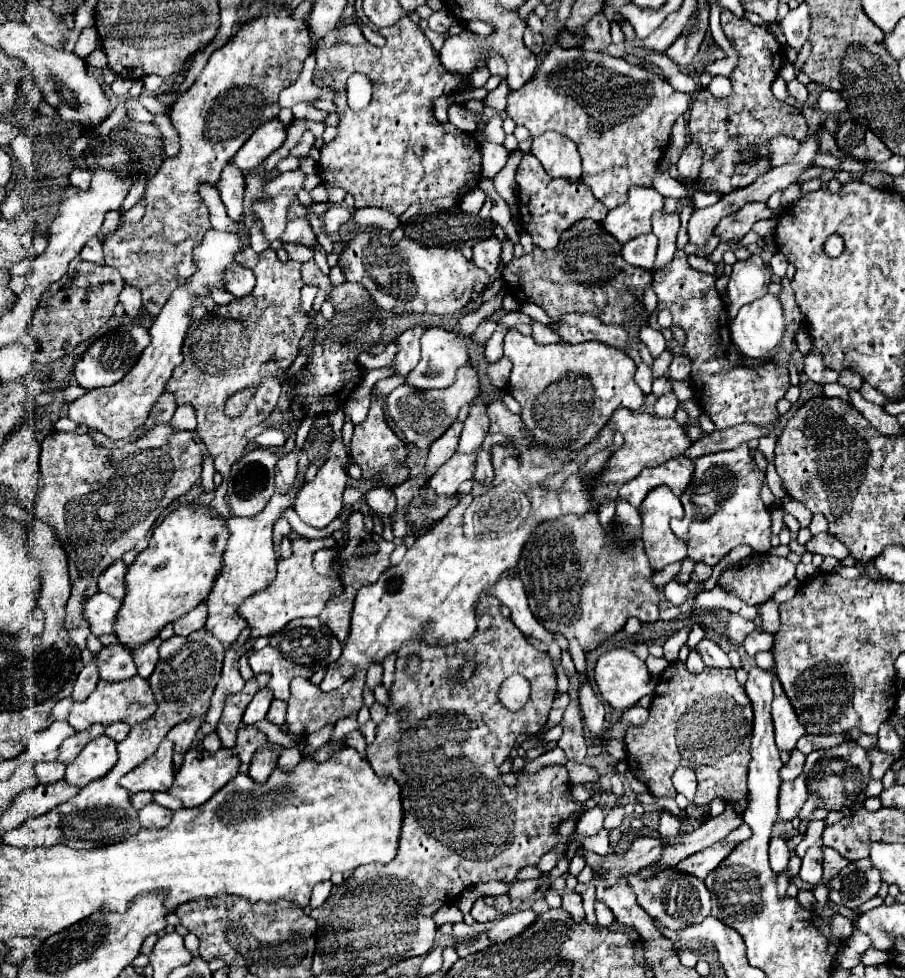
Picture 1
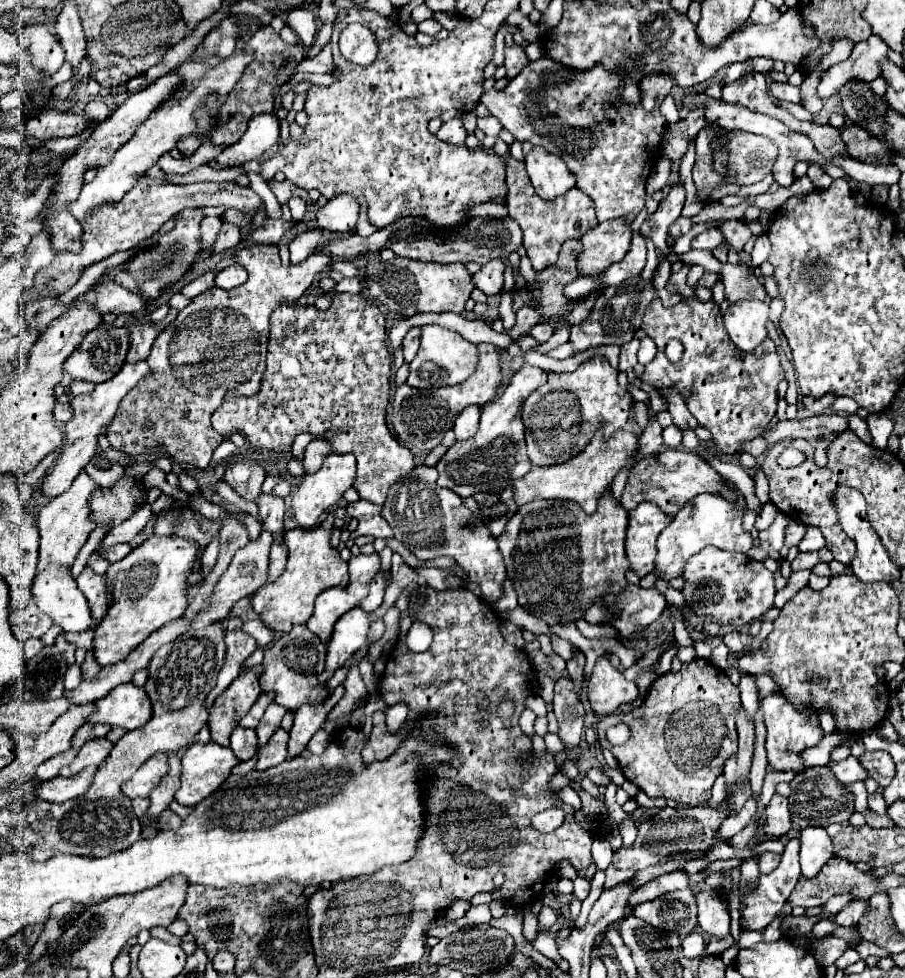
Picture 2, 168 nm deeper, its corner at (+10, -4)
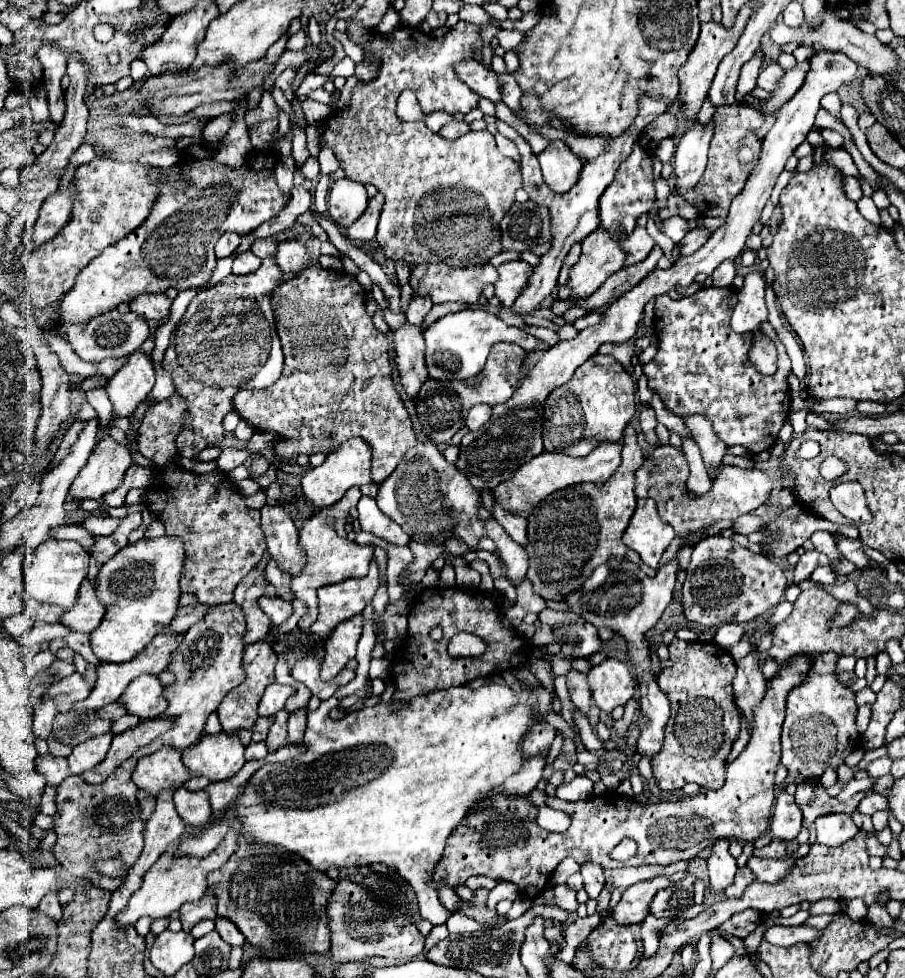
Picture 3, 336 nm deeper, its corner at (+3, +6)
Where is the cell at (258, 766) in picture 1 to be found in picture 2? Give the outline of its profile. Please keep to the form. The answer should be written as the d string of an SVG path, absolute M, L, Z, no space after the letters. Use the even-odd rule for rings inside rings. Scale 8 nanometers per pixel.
M278 729L270 741L266 743L266 747L260 747L258 753L256 753L256 765L254 765L254 771L264 771L264 769L270 769L270 767L276 767L280 765L288 753L286 753L286 745L288 745L288 733L284 729Z

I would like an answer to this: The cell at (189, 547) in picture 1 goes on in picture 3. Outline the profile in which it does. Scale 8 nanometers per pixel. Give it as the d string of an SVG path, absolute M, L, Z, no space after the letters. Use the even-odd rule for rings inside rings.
M177 537L141 539L113 555L99 571L95 591L107 613L91 633L91 649L103 663L125 663L141 653L153 637L169 625L179 607L179 577L185 549Z

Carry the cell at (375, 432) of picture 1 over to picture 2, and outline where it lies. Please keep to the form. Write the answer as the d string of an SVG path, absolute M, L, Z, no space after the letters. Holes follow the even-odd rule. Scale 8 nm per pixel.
M342 293L338 297L334 297L332 305L328 311L318 311L314 305L300 305L300 303L294 303L294 305L280 305L278 309L274 309L272 317L270 317L270 339L268 339L268 359L266 359L266 371L262 375L262 383L260 383L260 389L256 395L252 397L244 397L244 395L238 395L238 391L230 391L230 395L226 395L222 407L218 407L218 411L214 411L212 415L212 427L228 437L230 433L234 431L240 431L244 433L250 443L254 447L262 447L262 449L274 449L274 451L288 451L294 443L294 437L300 435L300 433L314 433L316 437L324 437L330 441L330 445L334 447L334 453L352 453L358 461L358 473L356 473L356 481L354 481L354 489L360 493L360 499L366 499L370 503L384 503L386 501L386 495L390 491L390 487L400 481L400 479L406 479L412 471L414 471L414 459L412 459L412 453L408 449L404 449L402 445L398 445L398 441L392 437L392 433L388 431L386 427L386 407L388 407L388 399L390 399L390 375L392 375L392 369L390 369L390 353L386 349L386 331L384 331L384 315L382 311L370 303L368 299L364 299L362 295L348 295L348 293Z

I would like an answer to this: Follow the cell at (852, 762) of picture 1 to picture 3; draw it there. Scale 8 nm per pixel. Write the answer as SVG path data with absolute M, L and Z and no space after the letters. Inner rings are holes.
M811 779L811 783L799 783L795 801L803 811L803 827L809 829L811 833L809 843L813 843L813 821L817 817L829 815L829 813L853 813L865 795L867 793L857 793L849 801L839 803L835 797L829 797L825 789L815 783L815 779Z

